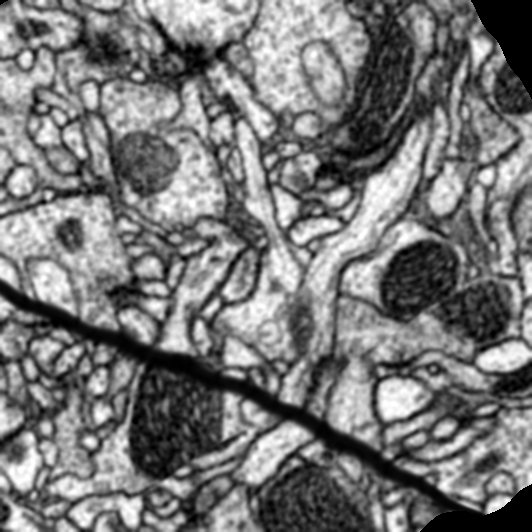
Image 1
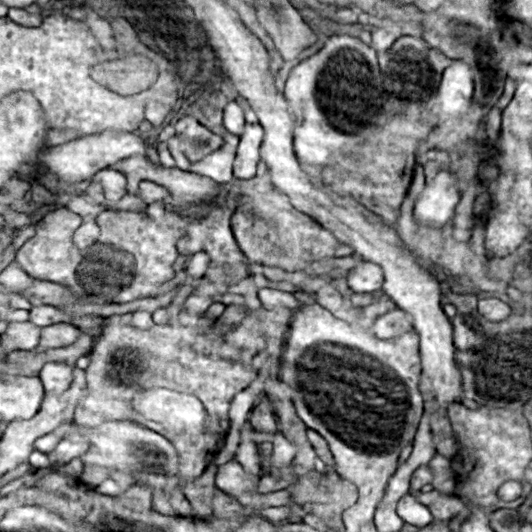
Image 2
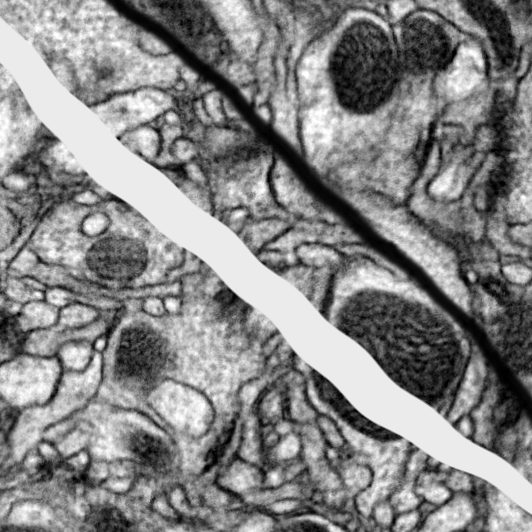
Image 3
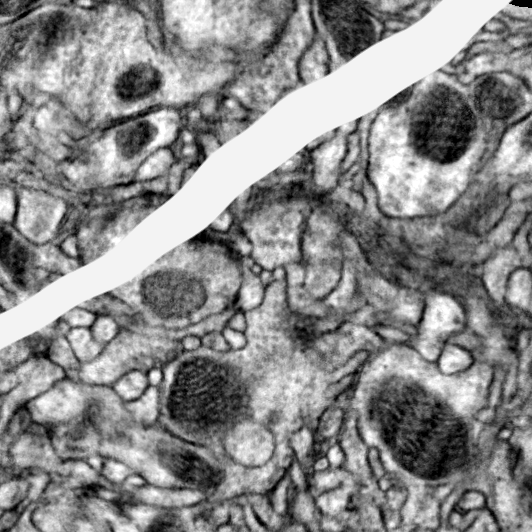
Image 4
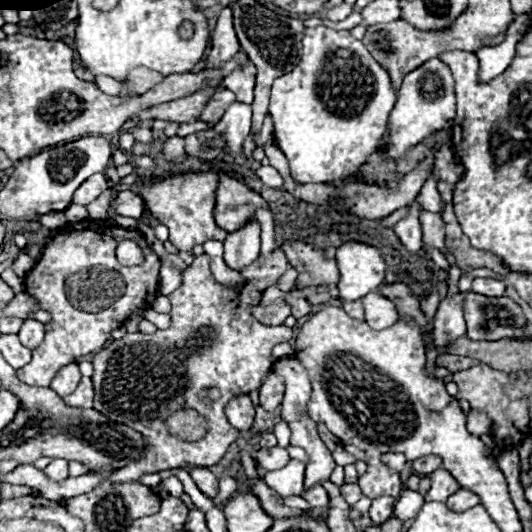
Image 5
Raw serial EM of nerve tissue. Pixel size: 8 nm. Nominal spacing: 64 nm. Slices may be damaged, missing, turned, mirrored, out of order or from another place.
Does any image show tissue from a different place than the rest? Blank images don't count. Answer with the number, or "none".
none

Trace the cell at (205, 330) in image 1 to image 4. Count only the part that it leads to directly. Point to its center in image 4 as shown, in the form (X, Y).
(370, 340)

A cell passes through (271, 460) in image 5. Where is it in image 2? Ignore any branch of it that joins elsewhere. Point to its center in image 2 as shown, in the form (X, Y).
(284, 452)

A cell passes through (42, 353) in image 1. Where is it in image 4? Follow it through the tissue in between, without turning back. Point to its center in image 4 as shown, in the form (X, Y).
(303, 508)

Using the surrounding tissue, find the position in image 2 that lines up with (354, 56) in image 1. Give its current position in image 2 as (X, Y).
(122, 33)

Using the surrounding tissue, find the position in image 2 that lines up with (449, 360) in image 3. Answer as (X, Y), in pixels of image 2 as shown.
(404, 413)

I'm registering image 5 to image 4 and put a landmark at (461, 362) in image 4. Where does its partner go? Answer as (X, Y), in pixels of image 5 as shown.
(386, 314)

